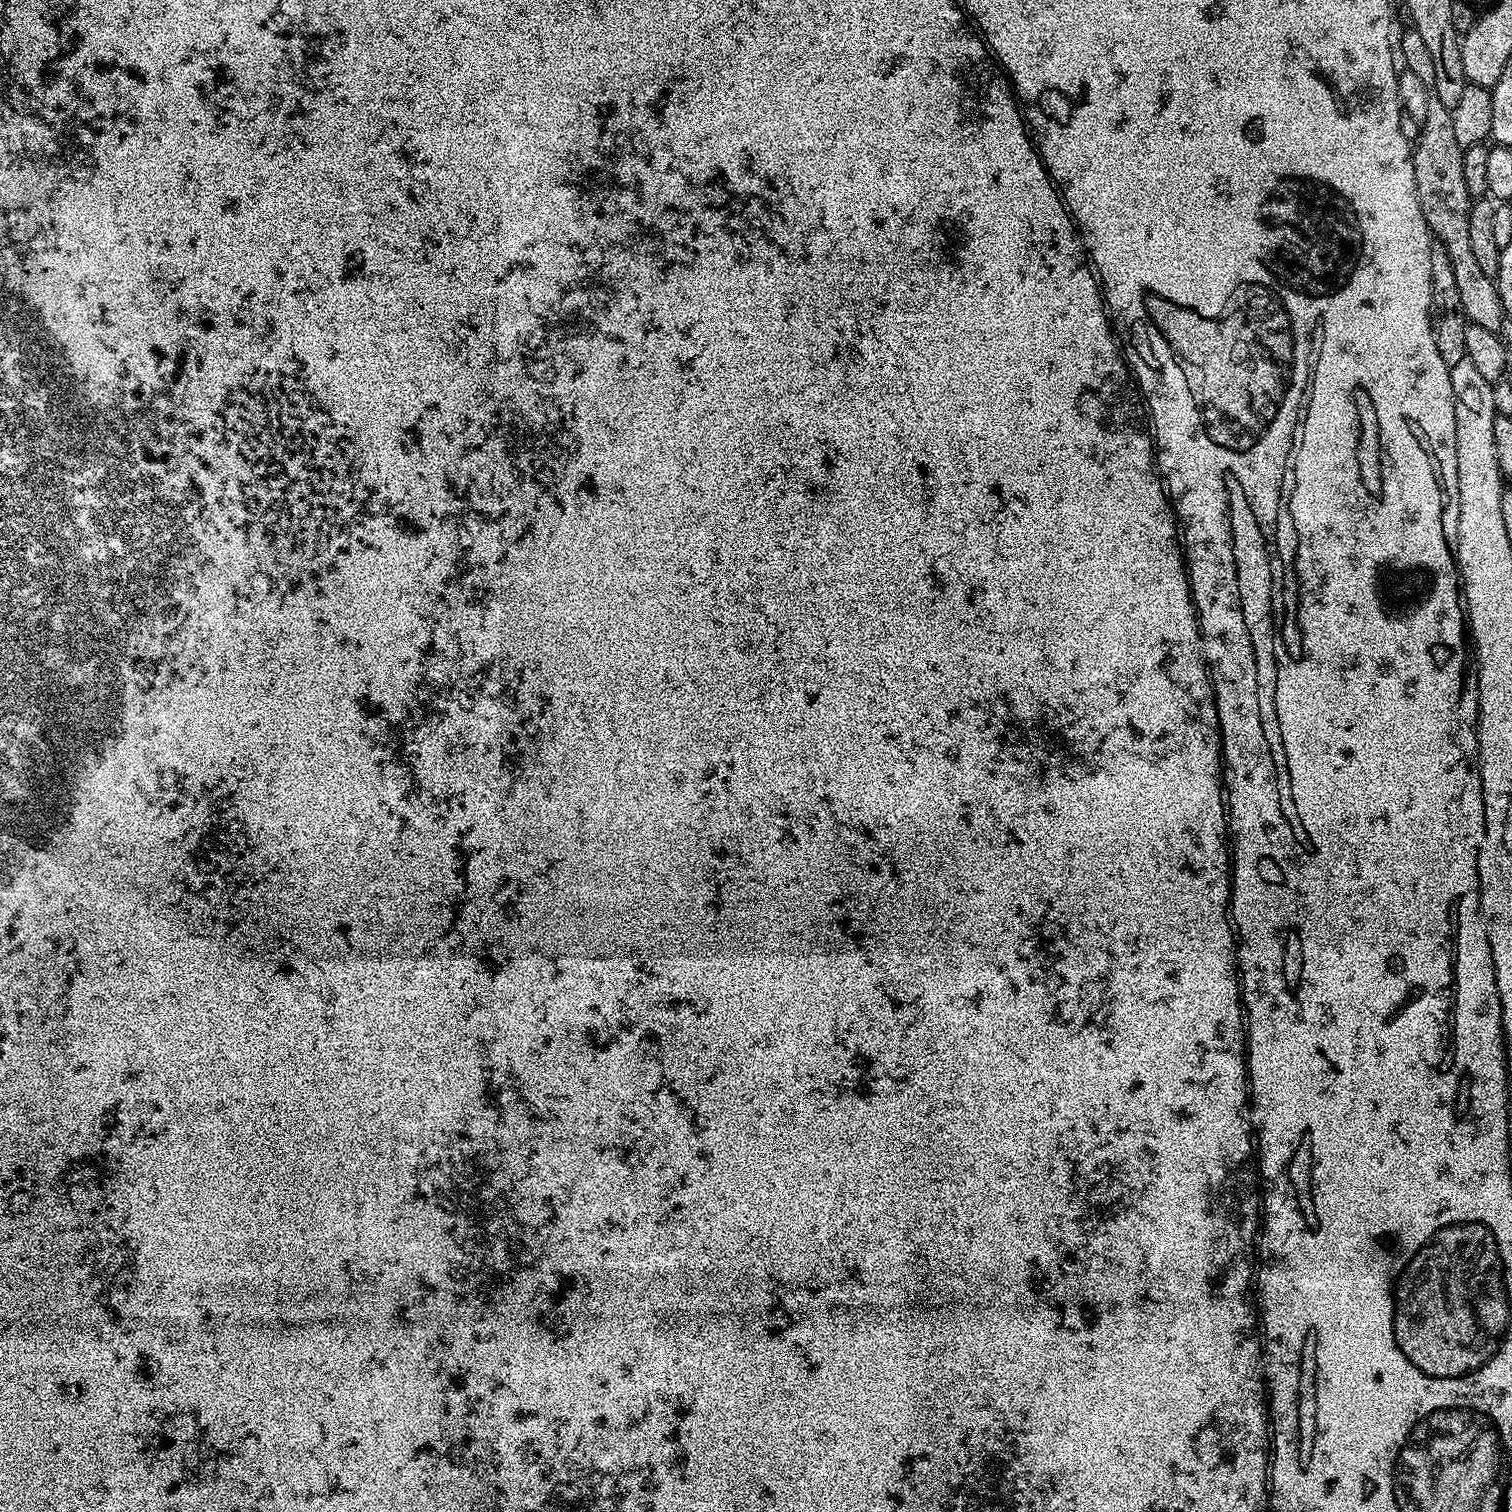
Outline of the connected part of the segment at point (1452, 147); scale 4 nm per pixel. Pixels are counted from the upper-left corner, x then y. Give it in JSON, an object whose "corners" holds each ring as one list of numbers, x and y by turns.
{"corners":[[1415,30,1399,33,1398,56,1403,67,1412,72,1426,86,1426,118,1419,129,1420,141,1415,141,1412,150,1414,162,1414,182,1422,214,1428,223,1428,231,1441,244,1446,246,1446,254,1450,254,1450,266,1454,266,1454,279,1458,286,1458,294,1462,298,1462,310,1469,325,1477,324,1488,331,1499,333,1506,323,1502,298,1498,298,1495,279,1486,276,1478,266,1470,246,1469,227,1470,210,1473,197,1466,190,1466,177,1462,174,1462,154,1464,149,1454,138,1454,118,1452,109,1438,102,1438,90,1434,90,1434,61,1430,58,1430,50,1422,34]]}

